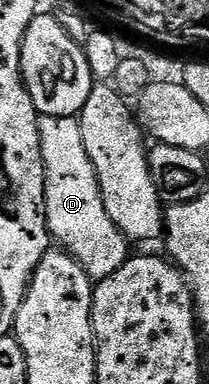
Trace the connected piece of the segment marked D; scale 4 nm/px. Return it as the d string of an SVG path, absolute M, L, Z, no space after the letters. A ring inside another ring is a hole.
M40 117L39 135L45 168L47 233L87 273L88 278L98 280L113 276L113 272L128 260L129 240L105 212L97 172L89 160L85 140L81 140L78 117Z

